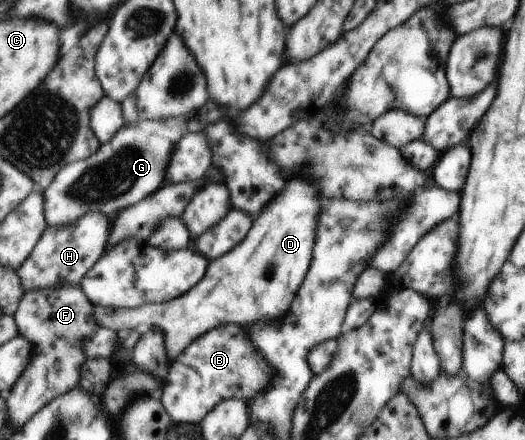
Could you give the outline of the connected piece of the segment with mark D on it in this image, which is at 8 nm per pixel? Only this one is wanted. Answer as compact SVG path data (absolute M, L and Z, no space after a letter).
M289 181L289 183L285 185L285 195L283 195L283 191L281 191L281 195L277 195L277 197L275 197L275 199L273 199L265 209L263 209L263 213L261 213L261 215L257 215L257 217L253 219L253 227L251 227L251 231L247 233L247 239L243 239L243 243L241 243L241 245L237 245L231 253L227 253L227 255L223 255L223 257L219 257L219 259L215 259L215 261L211 261L211 263L209 263L209 267L207 267L205 277L203 277L203 279L201 279L201 281L199 281L191 291L187 291L185 295L181 295L181 297L177 297L177 299L173 299L173 301L169 301L169 303L143 305L143 307L137 307L137 309L113 309L113 307L109 306L94 305L93 315L95 315L98 325L100 327L113 329L113 331L123 331L121 335L124 335L125 331L143 331L143 329L147 329L147 327L151 327L151 325L157 325L157 327L161 327L161 329L163 329L163 333L165 333L167 359L169 359L169 361L175 361L175 359L185 351L185 347L187 347L187 345L191 345L197 337L201 337L203 333L207 333L207 331L209 331L209 329L213 329L213 327L227 325L227 323L235 323L235 325L243 325L243 327L245 327L245 325L255 325L255 323L276 323L279 319L283 319L283 317L287 315L289 305L291 305L291 301L295 299L295 295L297 295L297 291L299 291L299 287L301 287L303 279L305 279L307 269L309 269L311 251L313 251L313 245L315 245L315 225L317 225L317 215L319 215L319 201L317 201L317 199L319 199L319 197L317 197L317 189L315 189L315 187L311 187L307 181Z

